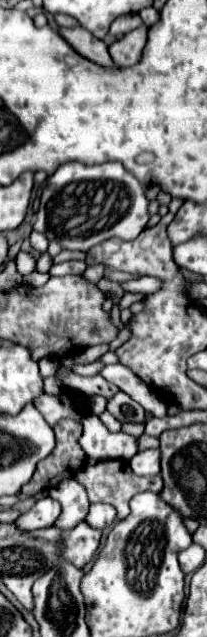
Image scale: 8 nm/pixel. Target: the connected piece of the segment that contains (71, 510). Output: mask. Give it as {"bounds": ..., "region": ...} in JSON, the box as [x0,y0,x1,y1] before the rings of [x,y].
{"bounds":[49,477,89,529],"region":[[[73,477],[57,483],[49,495],[61,503],[61,515],[57,517],[57,523],[53,523],[53,527],[73,529],[77,523],[85,521],[89,511],[89,499],[85,487],[77,483]]]}

